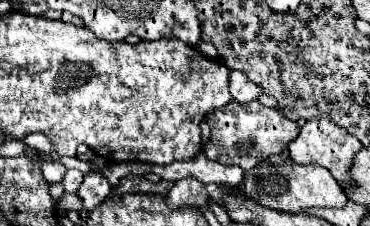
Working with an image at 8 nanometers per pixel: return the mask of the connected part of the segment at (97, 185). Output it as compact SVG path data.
M97 172L85 174L85 180L79 188L79 196L83 198L83 206L87 210L93 210L97 204L101 204L109 196L109 182L105 176Z

